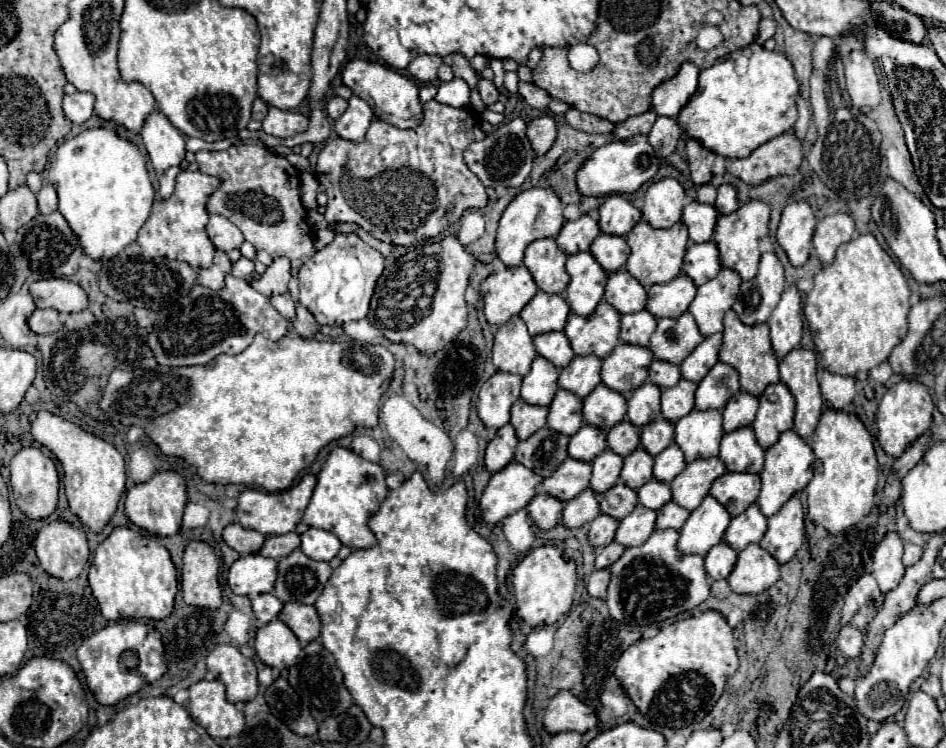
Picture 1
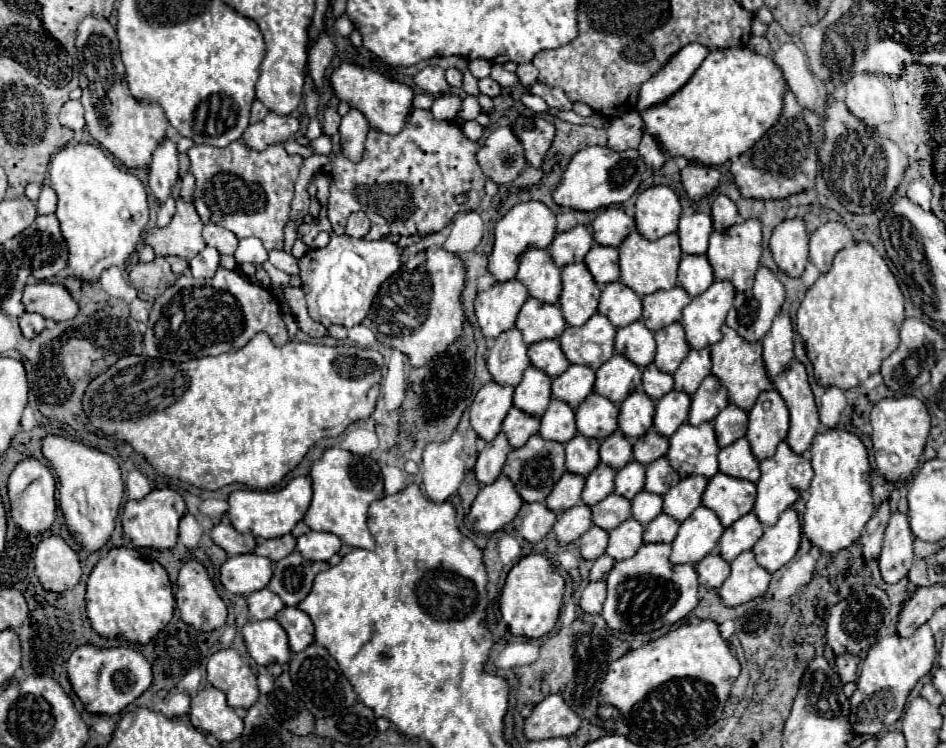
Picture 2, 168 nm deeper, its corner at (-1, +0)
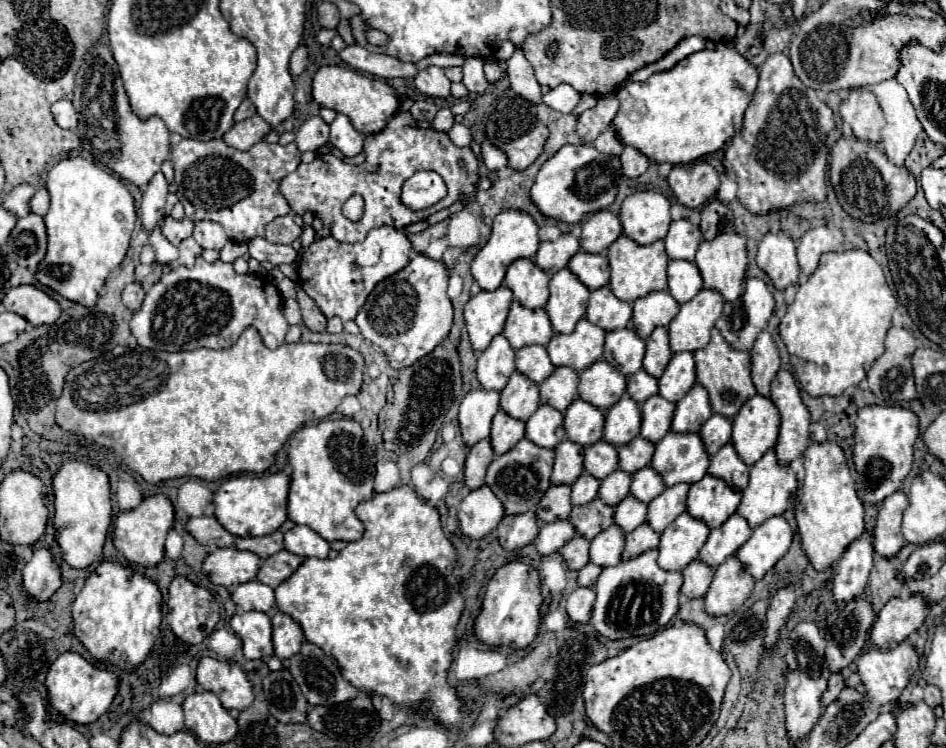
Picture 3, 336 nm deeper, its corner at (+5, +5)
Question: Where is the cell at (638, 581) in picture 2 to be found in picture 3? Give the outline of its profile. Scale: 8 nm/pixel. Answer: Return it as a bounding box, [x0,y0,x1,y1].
[591,550,681,640]

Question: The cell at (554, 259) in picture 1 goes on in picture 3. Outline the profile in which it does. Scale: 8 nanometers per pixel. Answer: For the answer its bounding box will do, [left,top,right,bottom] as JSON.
[505,260,549,310]

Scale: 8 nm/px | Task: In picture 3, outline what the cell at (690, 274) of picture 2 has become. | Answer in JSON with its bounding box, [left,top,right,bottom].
[667,260,703,304]

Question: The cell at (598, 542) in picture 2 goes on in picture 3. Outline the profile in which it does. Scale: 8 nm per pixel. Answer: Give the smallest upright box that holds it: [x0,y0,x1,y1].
[561,536,591,570]

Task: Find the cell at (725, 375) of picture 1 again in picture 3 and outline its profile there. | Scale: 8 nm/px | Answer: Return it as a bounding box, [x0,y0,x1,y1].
[671,386,711,434]

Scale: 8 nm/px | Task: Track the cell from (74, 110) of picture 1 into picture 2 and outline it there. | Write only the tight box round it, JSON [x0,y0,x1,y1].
[59,101,85,131]

